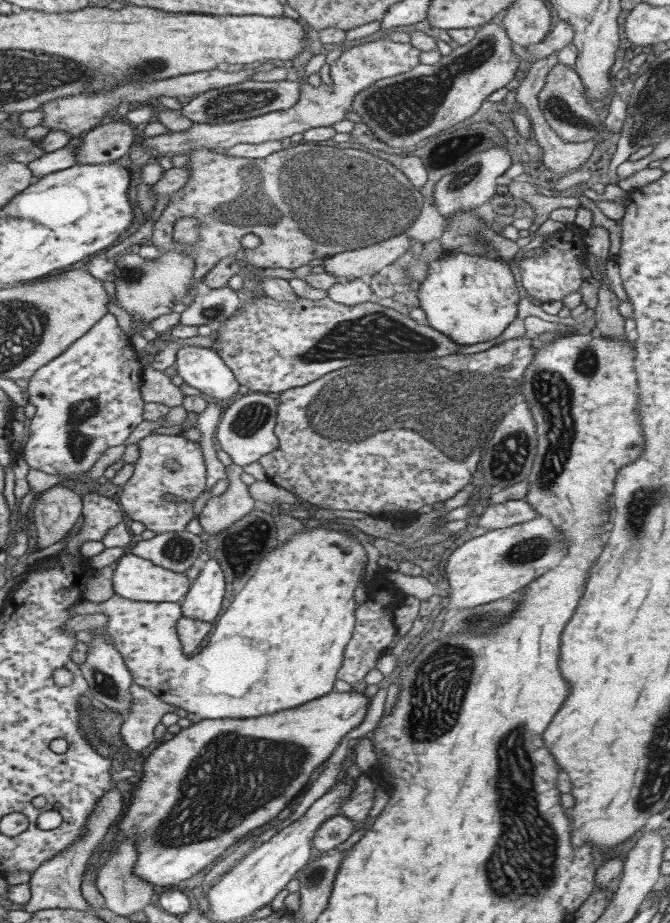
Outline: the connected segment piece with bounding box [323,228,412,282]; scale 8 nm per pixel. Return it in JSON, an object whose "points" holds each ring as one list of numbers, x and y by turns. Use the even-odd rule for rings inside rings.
{"points":[[409,228,398,236,378,240,372,245,333,254,323,259,324,270,334,274,338,282,348,282,355,278,369,279,407,252,411,238]]}

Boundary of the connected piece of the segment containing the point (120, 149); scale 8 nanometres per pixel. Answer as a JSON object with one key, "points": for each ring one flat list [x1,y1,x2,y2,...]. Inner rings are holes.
{"points":[[126,119,121,122,106,120,93,130,82,134,82,142,76,150,80,165,112,163,129,154,135,142,134,126]]}

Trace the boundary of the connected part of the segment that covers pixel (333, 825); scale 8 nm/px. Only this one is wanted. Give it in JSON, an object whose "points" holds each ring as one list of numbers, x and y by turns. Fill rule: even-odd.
{"points":[[340,814,327,818,312,837,313,845,318,850,333,852,333,849,342,844,355,832,357,822]]}

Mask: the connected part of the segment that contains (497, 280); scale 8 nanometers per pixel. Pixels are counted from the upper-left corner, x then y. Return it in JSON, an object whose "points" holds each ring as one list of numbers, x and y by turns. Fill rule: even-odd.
{"points":[[496,249,485,255,468,253,444,253,435,262,428,264,426,278,416,289,418,306,426,313,428,325,449,336,460,346,488,342,498,338,517,317,518,288,512,270]]}

